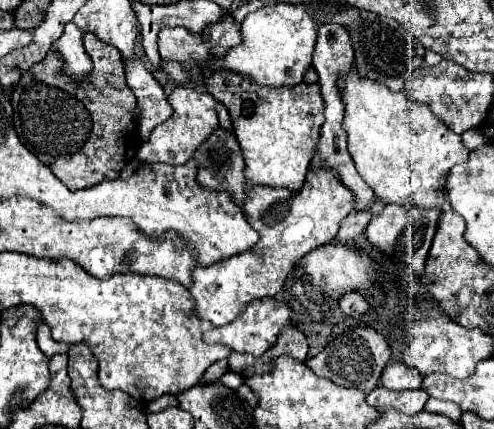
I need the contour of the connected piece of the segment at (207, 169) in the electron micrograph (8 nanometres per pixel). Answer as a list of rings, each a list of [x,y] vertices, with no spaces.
[[[218,127],[216,133],[200,145],[200,149],[196,149],[192,159],[198,163],[196,181],[200,187],[226,191],[260,235],[252,251],[248,249],[246,253],[232,255],[216,265],[194,269],[194,285],[190,287],[190,293],[196,299],[196,315],[210,321],[214,327],[234,321],[252,301],[262,301],[270,295],[274,297],[304,253],[332,243],[340,229],[340,221],[356,207],[352,191],[344,189],[344,185],[340,185],[340,181],[336,181],[336,177],[332,177],[326,169],[308,169],[306,181],[296,193],[288,189],[250,185],[244,179],[244,157],[236,135],[222,127]]]

